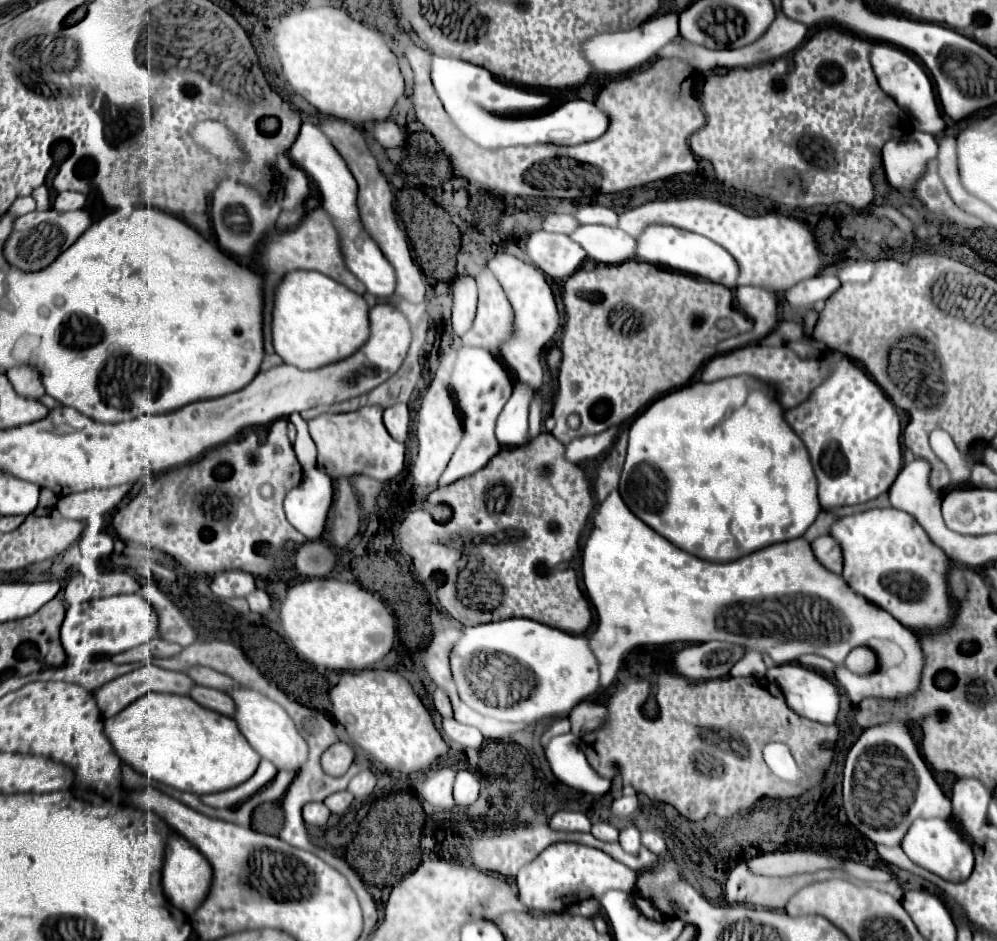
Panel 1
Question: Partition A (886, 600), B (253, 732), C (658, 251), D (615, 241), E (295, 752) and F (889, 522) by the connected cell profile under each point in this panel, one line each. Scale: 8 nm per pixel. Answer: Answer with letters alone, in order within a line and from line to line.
A F
B E
C
D

